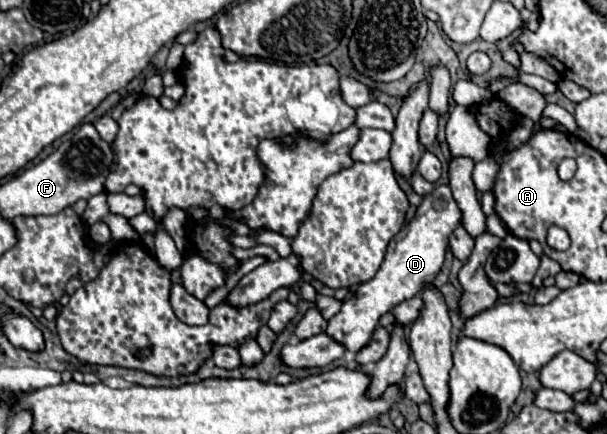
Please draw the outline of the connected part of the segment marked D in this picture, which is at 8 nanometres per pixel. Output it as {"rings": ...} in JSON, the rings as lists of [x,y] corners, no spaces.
{"rings":[[[448,184],[436,186],[434,192],[424,196],[414,218],[388,242],[384,262],[378,268],[376,276],[360,284],[356,294],[344,300],[342,310],[328,320],[326,334],[332,334],[332,338],[336,338],[352,352],[364,348],[382,314],[390,312],[396,304],[416,296],[426,284],[434,280],[434,276],[442,268],[444,254],[448,248],[448,238],[460,224],[462,224],[462,212],[452,196],[450,186]]]}

